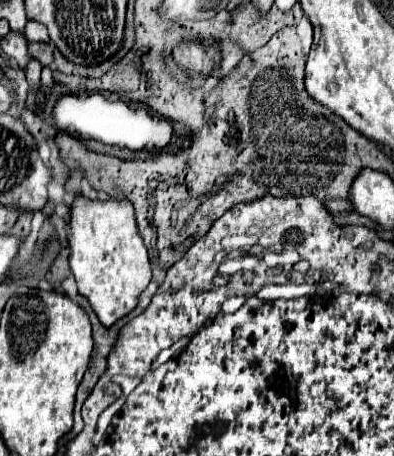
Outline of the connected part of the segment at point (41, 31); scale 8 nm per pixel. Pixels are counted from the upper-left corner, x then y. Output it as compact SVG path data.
M29 19L27 25L25 25L25 35L27 35L29 41L43 41L43 43L49 43L47 29L45 29L45 25L41 25L39 21Z

